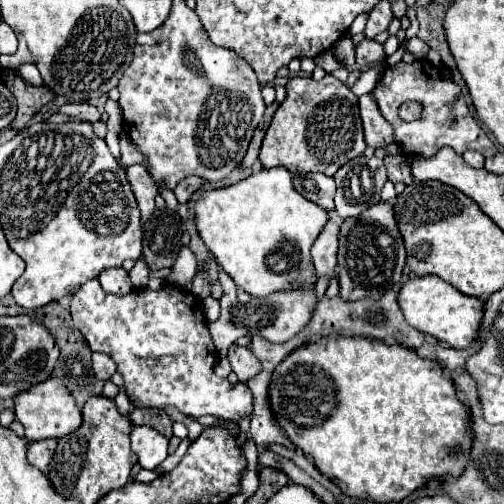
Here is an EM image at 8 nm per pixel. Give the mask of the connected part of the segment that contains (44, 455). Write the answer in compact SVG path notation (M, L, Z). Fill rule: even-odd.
M45 438L39 442L29 442L27 444L27 460L29 464L33 464L39 470L49 470L49 462L53 456L53 450L57 446L55 438Z

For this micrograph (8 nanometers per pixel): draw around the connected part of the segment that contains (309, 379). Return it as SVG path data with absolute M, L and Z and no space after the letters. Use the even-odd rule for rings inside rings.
M329 334L323 336L317 342L309 342L303 348L293 350L273 372L271 384L269 384L269 404L273 410L273 416L277 424L285 430L287 438L305 452L305 456L311 456L315 466L319 468L321 474L325 474L329 480L339 484L339 488L347 496L355 496L361 500L373 500L373 502L399 502L405 496L409 496L413 490L423 486L429 478L455 478L463 472L463 468L469 462L471 454L471 444L473 444L473 432L469 426L469 412L467 406L457 398L455 386L449 378L443 376L443 368L435 360L421 358L415 350L409 350L401 344L391 344L387 346L385 342L371 340L371 338L361 338L361 336L343 336L343 334Z

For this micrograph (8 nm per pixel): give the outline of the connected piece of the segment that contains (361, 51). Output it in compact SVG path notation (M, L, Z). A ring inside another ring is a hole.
M365 38L365 40L357 46L355 56L357 56L357 64L359 64L359 66L367 66L367 64L373 64L373 62L385 58L383 46L377 44L375 40L369 40L369 38Z

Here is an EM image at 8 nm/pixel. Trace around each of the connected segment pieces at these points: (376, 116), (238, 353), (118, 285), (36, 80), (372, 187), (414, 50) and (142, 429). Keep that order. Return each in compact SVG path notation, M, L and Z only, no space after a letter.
M363 94L359 98L359 114L363 120L363 132L365 132L365 144L367 146L387 148L389 144L395 142L391 124L379 114L379 108L369 94Z
M233 344L229 348L229 362L231 362L231 368L237 374L239 382L251 380L259 372L259 368L261 368L261 362L255 358L255 354L251 352L249 346Z
M113 268L113 270L105 270L105 274L101 274L101 278L97 278L103 286L105 292L111 292L111 294L129 294L133 290L131 286L131 280L129 280L129 274L127 270L123 268Z
M21 64L17 70L19 70L21 78L25 78L25 82L29 82L29 84L43 84L37 66L33 66L33 64Z
M353 158L333 176L337 184L335 210L341 218L359 216L365 208L381 200L381 188L387 182L387 170L379 158Z
M417 36L403 40L403 42L401 42L401 46L403 46L405 50L409 50L409 52L411 52L411 54L413 54L417 60L425 60L425 58L427 58L429 46L427 46L423 40L419 40Z
M133 426L131 430L131 448L147 470L153 470L167 458L167 444L169 440L151 426Z

